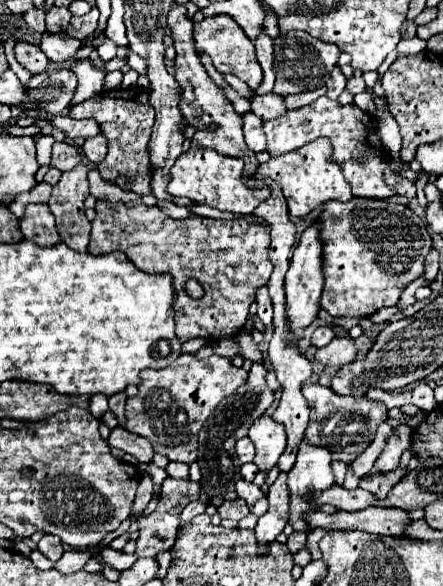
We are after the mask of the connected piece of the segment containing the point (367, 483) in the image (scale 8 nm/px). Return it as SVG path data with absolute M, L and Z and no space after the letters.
M398 466L390 474L370 474L370 476L364 476L360 480L360 488L372 492L376 498L386 498L390 488L404 476L404 472L406 472L406 468Z

